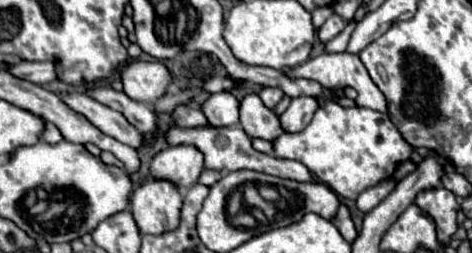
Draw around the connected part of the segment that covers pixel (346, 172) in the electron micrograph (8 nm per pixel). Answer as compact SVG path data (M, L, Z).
M326 101L304 131L282 133L272 147L274 157L304 163L322 183L344 199L356 199L364 189L392 177L398 163L406 161L410 153L412 147L404 141L386 113L364 107L344 109L334 101Z

